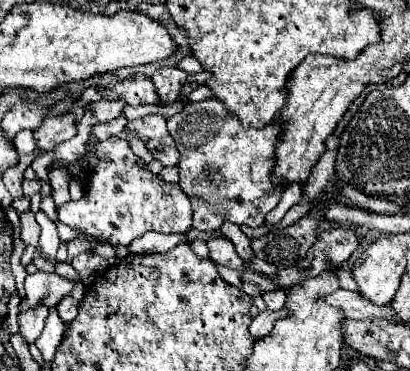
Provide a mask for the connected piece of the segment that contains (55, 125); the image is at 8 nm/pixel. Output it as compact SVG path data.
M72 110L62 116L44 118L40 128L34 132L34 140L42 152L52 152L60 142L72 136L76 136L76 120Z

